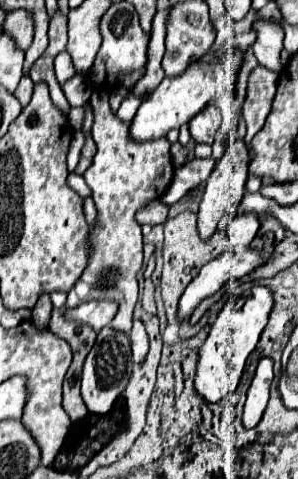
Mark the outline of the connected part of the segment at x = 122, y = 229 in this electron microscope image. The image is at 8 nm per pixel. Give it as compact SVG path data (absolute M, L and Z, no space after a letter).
M93 89L89 99L93 109L91 137L97 145L97 155L93 165L85 171L85 181L93 191L93 201L99 211L99 223L93 227L93 253L89 265L77 285L67 293L65 309L85 303L89 299L113 299L118 303L118 311L111 322L113 329L121 329L125 335L131 331L133 309L139 297L137 273L143 263L143 235L141 225L135 221L137 209L141 209L149 199L159 199L171 179L173 163L169 157L171 143L163 137L157 141L133 141L129 137L129 123L121 121L109 109L109 91Z

